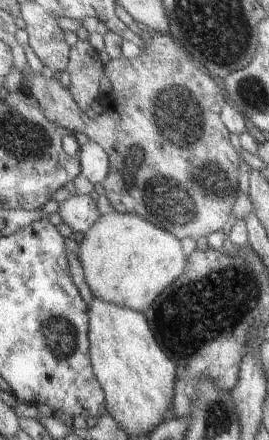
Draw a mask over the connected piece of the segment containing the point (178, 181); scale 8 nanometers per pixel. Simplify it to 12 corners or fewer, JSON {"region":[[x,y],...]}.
{"region":[[169,33],[103,65],[85,116],[19,75],[107,154],[113,210],[178,240],[225,230],[238,151],[219,81]]}

